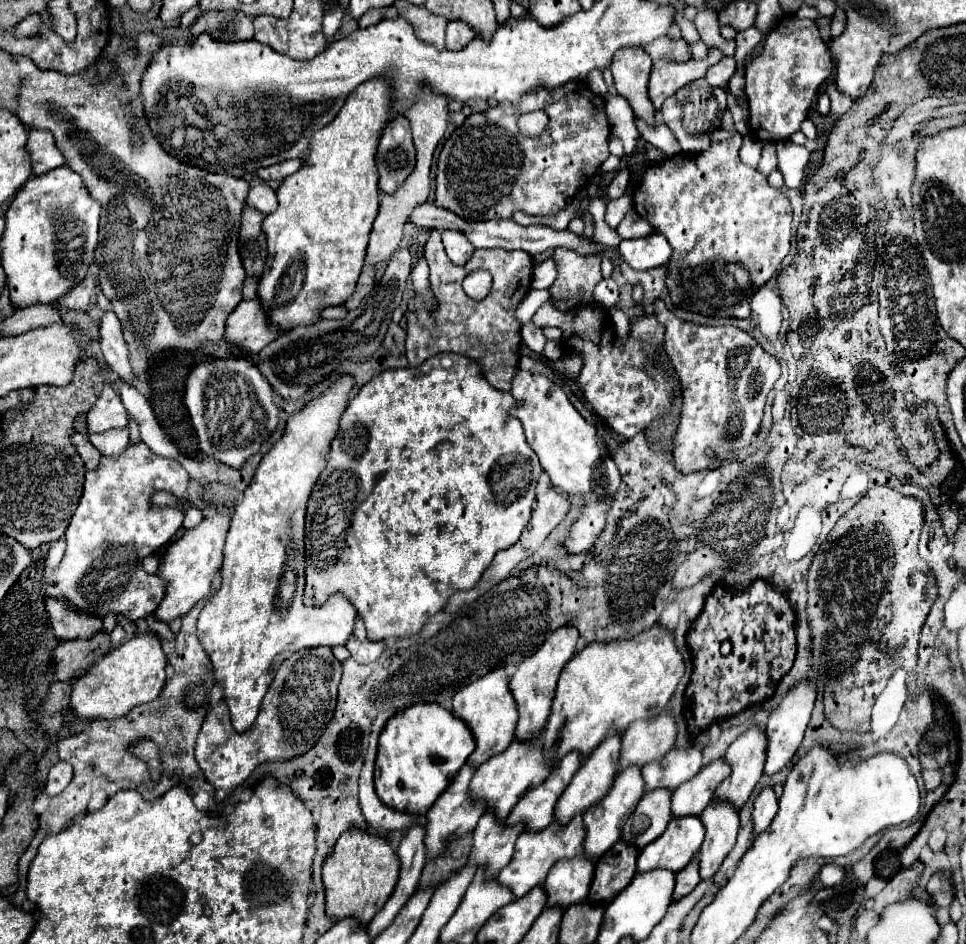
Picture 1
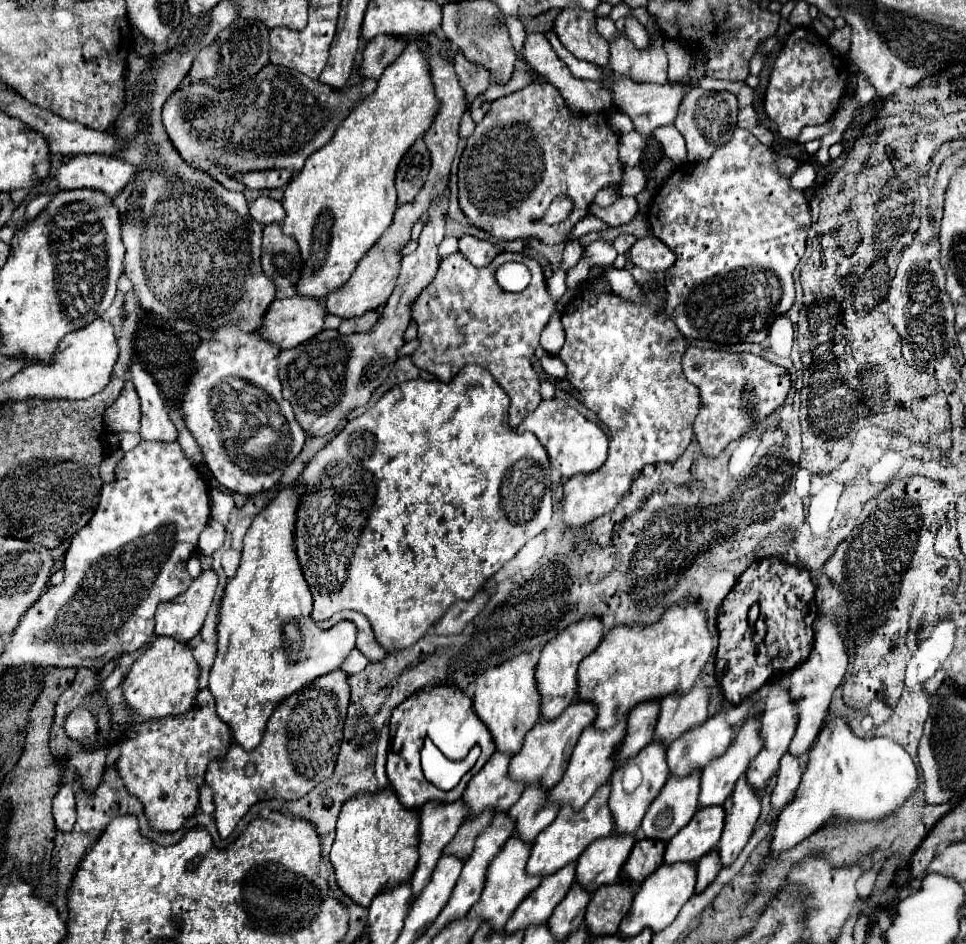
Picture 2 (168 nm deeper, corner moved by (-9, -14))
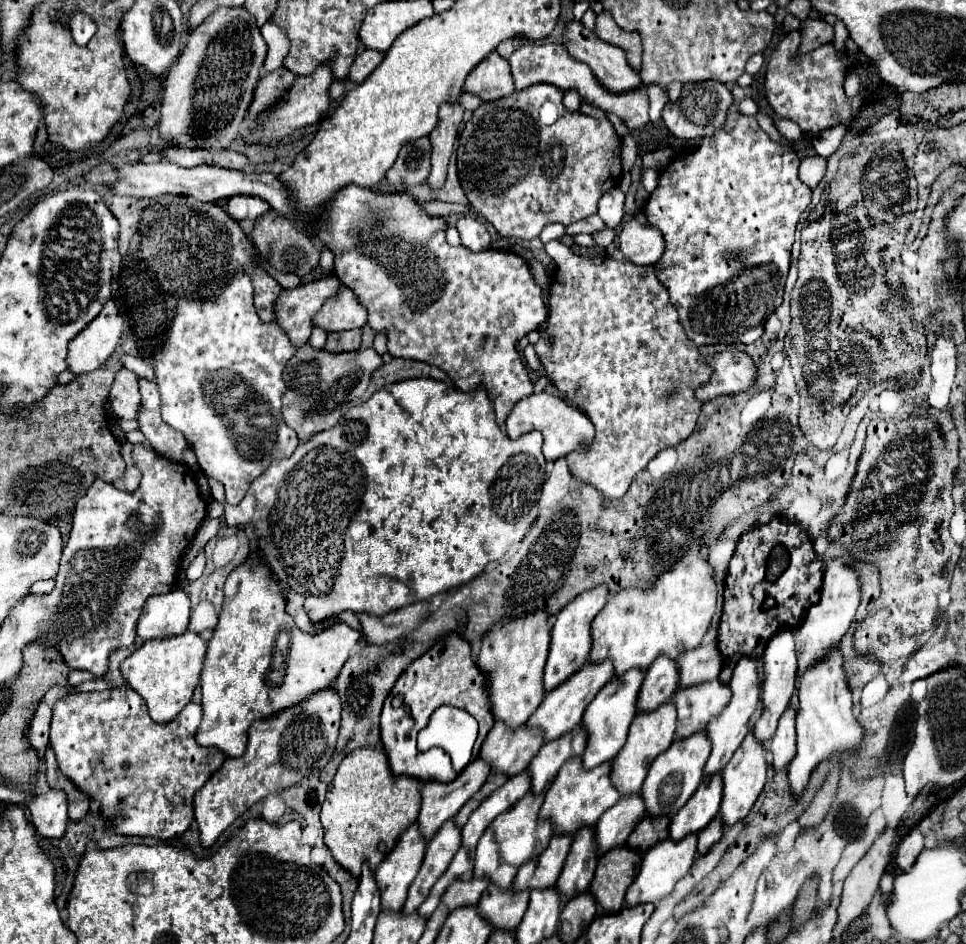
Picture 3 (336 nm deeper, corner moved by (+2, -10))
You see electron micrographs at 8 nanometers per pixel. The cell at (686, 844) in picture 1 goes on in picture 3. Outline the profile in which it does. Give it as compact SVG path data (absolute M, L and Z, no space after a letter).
M704 778L690 800L676 812L670 822L670 838L680 840L690 832L700 832L718 814L722 798L722 778Z

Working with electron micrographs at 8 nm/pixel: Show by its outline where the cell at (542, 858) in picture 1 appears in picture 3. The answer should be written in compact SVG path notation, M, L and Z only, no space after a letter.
M582 756L566 760L562 770L558 772L558 778L546 792L546 800L540 810L540 818L550 818L554 832L568 832L574 836L582 826L594 826L598 818L620 800L620 792L610 780L612 772L612 760L600 764L598 768L586 770L582 764Z

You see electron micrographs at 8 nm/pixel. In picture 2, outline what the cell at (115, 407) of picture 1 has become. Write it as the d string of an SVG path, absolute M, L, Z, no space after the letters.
M127 380L125 388L121 390L119 398L105 410L103 414L105 426L109 432L121 434L121 432L139 432L139 398L133 390L133 382Z

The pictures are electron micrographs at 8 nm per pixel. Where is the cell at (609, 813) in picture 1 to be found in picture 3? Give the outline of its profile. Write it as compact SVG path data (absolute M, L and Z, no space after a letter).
M664 702L662 706L658 706L658 710L638 714L632 720L628 740L626 740L624 748L618 752L618 756L614 758L614 766L612 766L612 782L620 790L622 796L640 790L654 758L658 754L662 754L666 748L670 748L670 744L674 742L674 730L676 730L676 706L674 706L674 702Z

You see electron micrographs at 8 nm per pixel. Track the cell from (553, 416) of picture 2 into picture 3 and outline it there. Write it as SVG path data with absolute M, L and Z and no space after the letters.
M546 392L530 394L530 396L522 398L520 402L516 402L510 416L506 418L506 434L510 438L518 438L518 436L532 432L532 430L540 430L544 434L544 448L542 450L544 450L546 460L558 460L560 456L566 456L568 452L576 450L580 444L590 444L594 438L592 422L580 410L568 406L558 396L552 396Z

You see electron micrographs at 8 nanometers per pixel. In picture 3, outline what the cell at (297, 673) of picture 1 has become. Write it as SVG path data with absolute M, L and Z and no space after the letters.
M336 690L314 694L306 702L284 710L266 720L258 720L248 728L248 746L244 756L226 758L222 768L194 794L194 818L200 832L200 844L212 846L216 838L252 804L268 794L282 792L322 770L334 754L340 728L340 702Z

